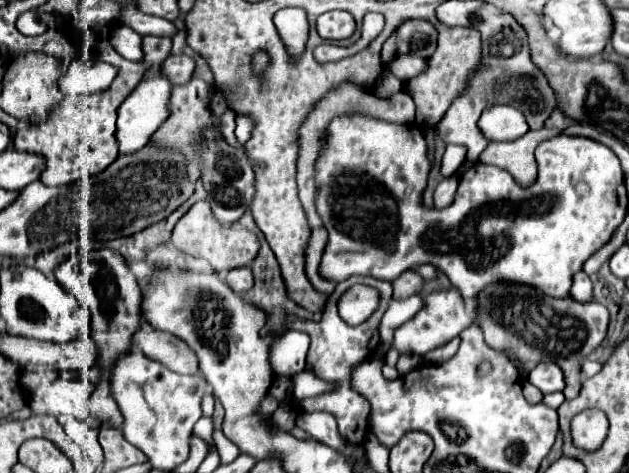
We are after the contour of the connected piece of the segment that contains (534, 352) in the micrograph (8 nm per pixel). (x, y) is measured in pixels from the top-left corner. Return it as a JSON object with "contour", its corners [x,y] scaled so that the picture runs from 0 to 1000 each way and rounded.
{"contour":[[[790,598],[781,603],[774,619],[762,632],[762,691],[771,704],[774,729],[781,729],[790,742],[812,742],[819,746],[835,780],[847,780],[860,763],[879,763],[886,767],[898,789],[898,839],[914,844],[924,822],[924,772],[921,772],[921,746],[940,746],[946,734],[955,729],[962,717],[968,687],[968,658],[949,636],[940,641],[917,641],[908,628],[901,632],[879,632],[863,624],[860,615],[851,615],[835,603],[812,603],[812,598]]]}

